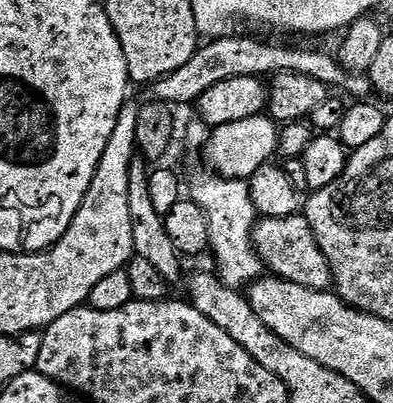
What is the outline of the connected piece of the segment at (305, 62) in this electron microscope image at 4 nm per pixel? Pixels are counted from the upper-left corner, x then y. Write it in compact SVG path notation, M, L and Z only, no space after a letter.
M216 37L200 44L199 50L185 63L185 67L177 67L169 76L150 86L150 96L157 101L165 101L172 107L197 103L209 87L217 87L217 83L225 83L225 79L245 79L257 77L270 78L276 73L296 73L309 79L317 79L322 85L344 94L352 93L352 98L367 99L372 96L370 79L362 73L350 73L341 67L338 56L322 53L319 49L290 49L287 45L270 45L267 41L258 41L255 37Z

